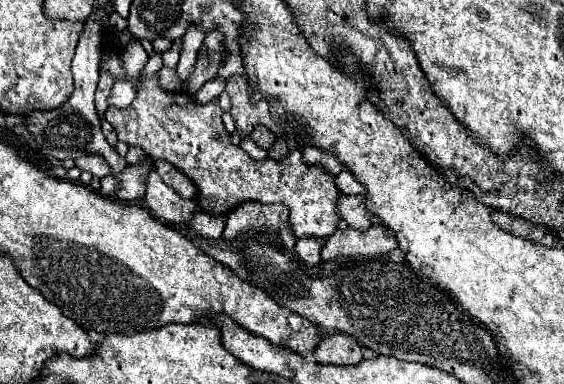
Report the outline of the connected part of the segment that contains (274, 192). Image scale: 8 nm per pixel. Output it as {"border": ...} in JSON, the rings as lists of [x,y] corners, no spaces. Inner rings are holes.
{"border":[[[150,75],[140,79],[134,103],[126,109],[110,107],[106,121],[114,127],[120,141],[138,145],[150,159],[164,159],[188,175],[198,187],[198,205],[204,213],[226,215],[246,201],[284,203],[290,209],[290,223],[296,237],[326,239],[338,229],[338,189],[334,175],[304,163],[300,149],[290,151],[282,161],[250,159],[240,147],[232,145],[222,125],[222,109],[218,103],[200,105],[188,93],[166,93],[160,89],[158,77]]]}

